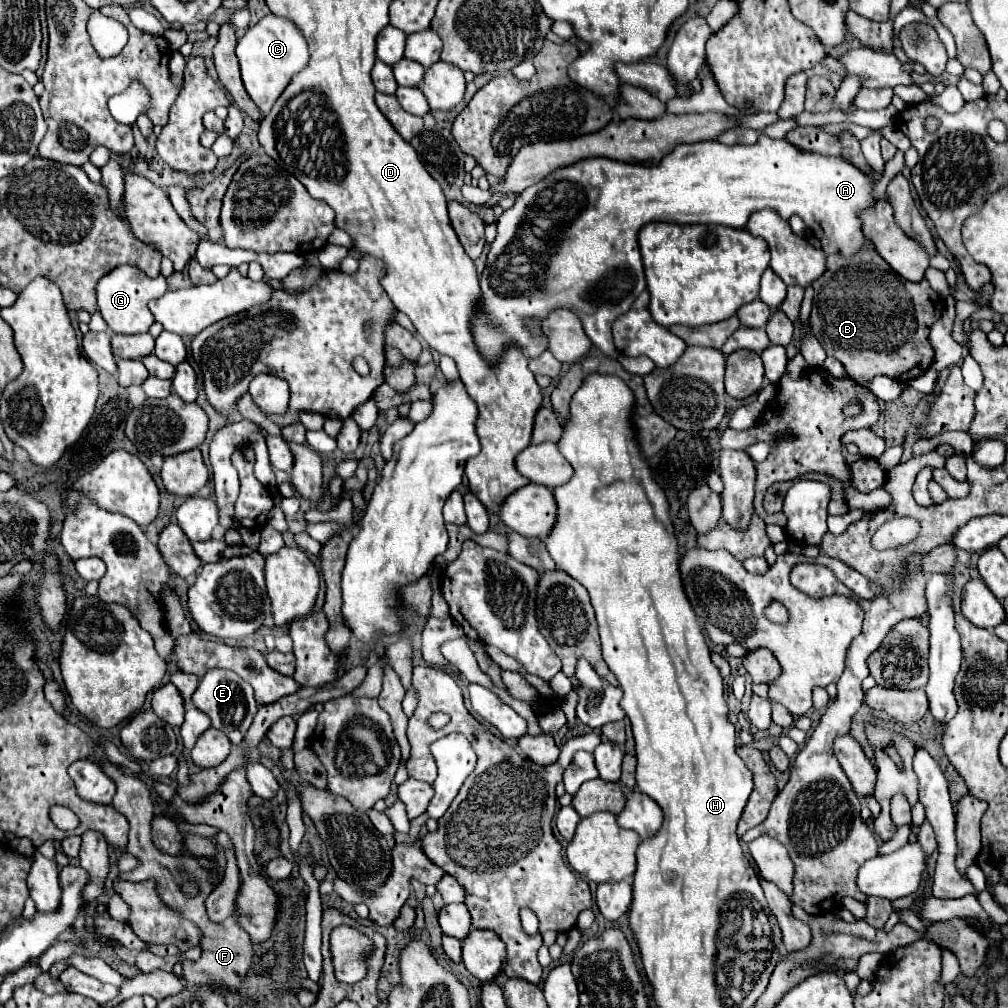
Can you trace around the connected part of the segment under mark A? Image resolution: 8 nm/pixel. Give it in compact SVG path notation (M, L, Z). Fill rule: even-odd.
M761 136L753 146L725 146L713 140L681 144L653 166L623 164L609 158L581 160L551 172L545 180L523 190L515 206L505 210L499 218L497 238L491 244L481 274L481 298L471 320L477 350L489 366L497 366L509 346L519 346L529 358L539 358L539 354L547 350L547 338L539 334L539 322L543 322L551 310L567 308L581 318L583 330L593 344L605 356L617 358L611 322L615 322L619 314L627 314L631 302L645 290L637 232L651 220L675 224L707 222L743 228L753 212L773 208L785 220L791 214L799 214L821 240L827 254L841 252L843 256L851 256L867 244L857 214L869 206L873 206L871 180L847 160L839 156L807 154L791 146L787 140L771 140L767 136Z

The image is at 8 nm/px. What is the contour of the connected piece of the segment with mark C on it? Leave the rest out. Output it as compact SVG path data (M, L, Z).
M269 14L261 18L255 26L251 26L247 34L239 40L237 58L241 64L241 76L243 76L247 94L251 96L259 112L267 116L275 100L281 96L281 92L291 82L291 78L299 70L303 70L303 66L307 66L309 52L307 52L307 42L303 34L297 30L297 26L291 20Z

